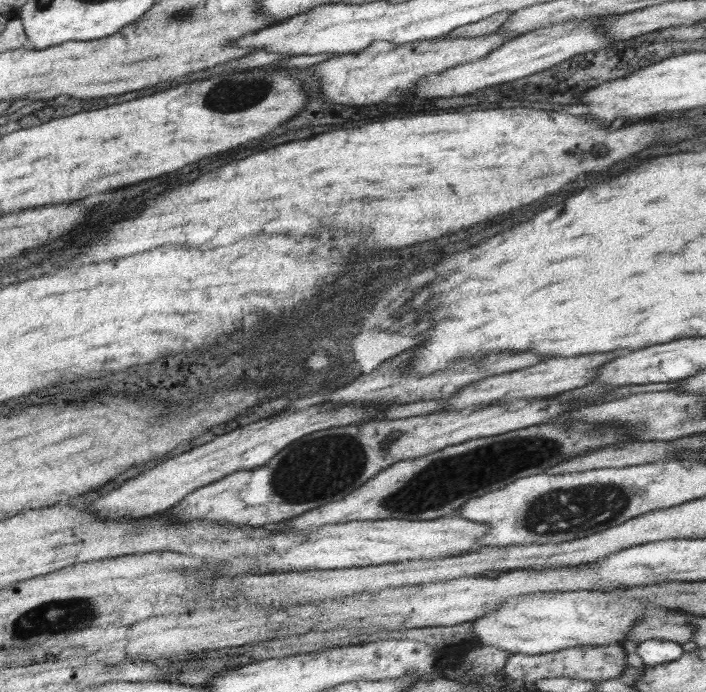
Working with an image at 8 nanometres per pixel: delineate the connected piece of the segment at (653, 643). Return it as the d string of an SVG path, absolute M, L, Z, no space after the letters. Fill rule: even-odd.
M652 638L637 643L636 654L642 658L644 666L654 667L666 665L682 657L682 644L670 639Z

